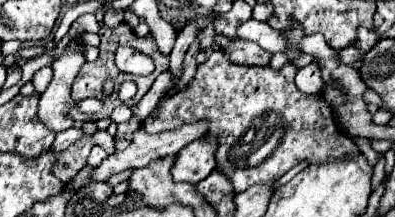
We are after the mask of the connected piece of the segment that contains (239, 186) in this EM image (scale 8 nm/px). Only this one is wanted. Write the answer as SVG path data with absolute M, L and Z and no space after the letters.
M289 19L289 25L281 33L287 41L289 63L285 63L279 71L271 67L237 65L237 63L231 63L231 59L223 49L213 49L213 53L197 67L197 75L191 85L159 101L157 109L151 111L151 115L141 123L143 131L163 133L163 131L175 131L177 127L187 123L197 123L197 121L207 123L209 129L205 133L205 141L211 141L211 139L217 141L217 151L215 151L217 171L231 181L235 193L241 193L257 183L271 183L281 175L285 175L295 165L299 165L301 161L325 163L329 159L345 159L351 155L355 157L361 155L359 147L351 141L351 137L343 135L335 125L333 109L325 103L325 99L321 95L305 95L295 85L295 75L299 71L295 61L303 55L297 49L299 41L305 37L303 27L299 25L297 19Z

